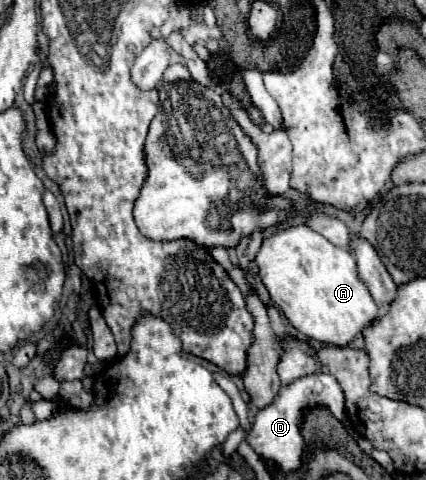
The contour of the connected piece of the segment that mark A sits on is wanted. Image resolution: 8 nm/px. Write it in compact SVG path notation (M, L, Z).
M306 225L280 229L272 237L264 239L256 263L260 267L260 277L272 297L272 301L284 311L286 319L294 325L296 331L300 331L304 337L320 341L324 345L336 345L346 347L350 345L358 333L362 333L376 317L378 317L378 305L374 303L368 285L358 277L356 259L350 251L340 249L332 245L326 237L312 231Z

